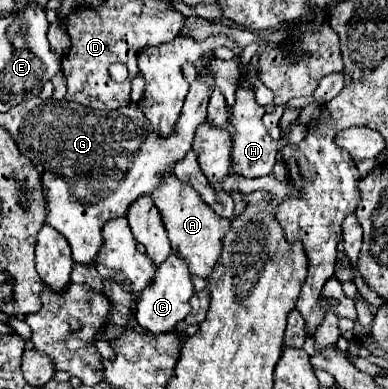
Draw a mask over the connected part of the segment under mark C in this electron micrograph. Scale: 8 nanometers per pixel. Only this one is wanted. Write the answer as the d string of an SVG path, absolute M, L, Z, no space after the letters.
M174 252L156 268L156 274L152 282L142 290L138 306L136 306L136 320L140 326L144 326L152 334L162 334L170 332L176 328L180 320L184 320L190 312L190 298L194 294L194 286L190 280L188 266L180 256Z

